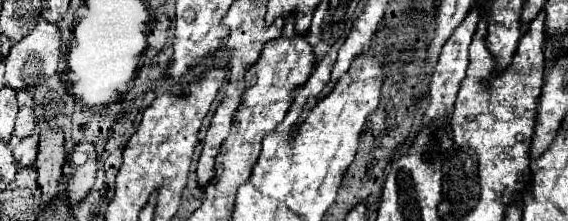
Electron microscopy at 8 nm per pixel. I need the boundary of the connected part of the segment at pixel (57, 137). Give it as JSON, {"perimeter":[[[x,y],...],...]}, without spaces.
{"perimeter":[[[48,120],[42,122],[40,134],[40,152],[36,160],[38,184],[42,188],[42,200],[48,202],[54,194],[60,192],[60,176],[62,166],[66,164],[66,140],[64,132],[58,126],[50,126]]]}

